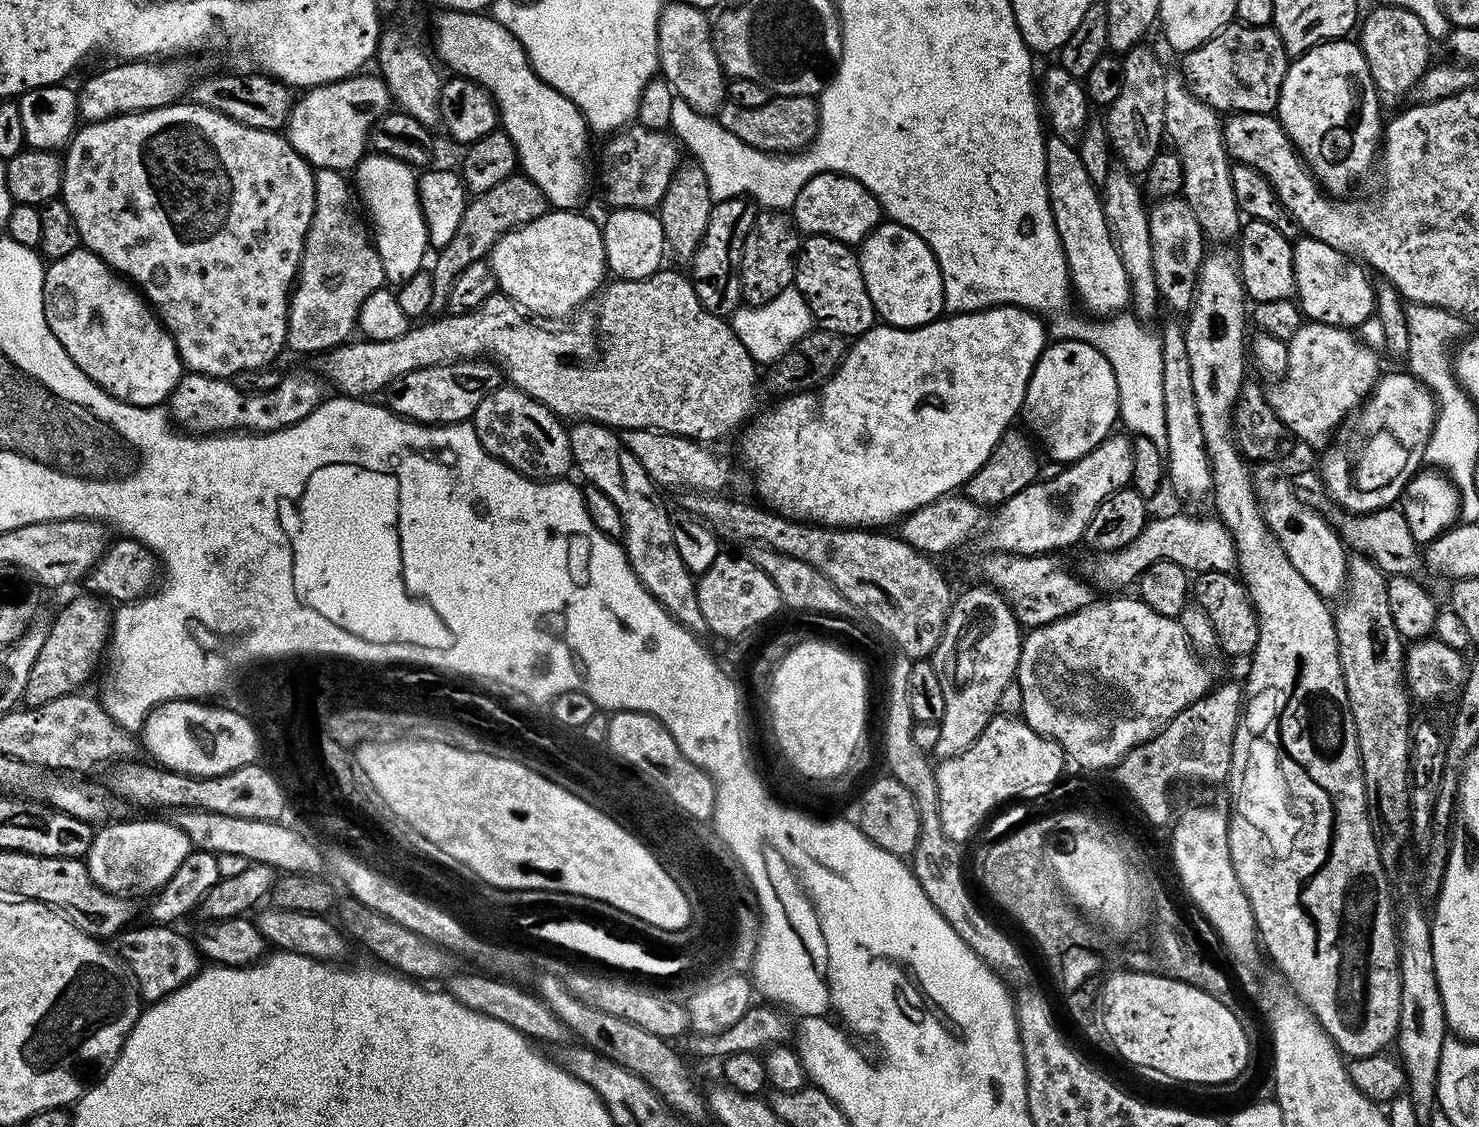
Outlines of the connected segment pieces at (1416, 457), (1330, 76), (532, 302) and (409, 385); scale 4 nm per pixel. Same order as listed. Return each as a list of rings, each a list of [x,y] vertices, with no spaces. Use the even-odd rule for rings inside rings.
[[[1396,372],[1393,376],[1381,375],[1375,392],[1355,417],[1356,425],[1348,440],[1348,457],[1344,460],[1345,470],[1352,472],[1352,488],[1344,492],[1349,500],[1348,508],[1352,511],[1349,513],[1371,514],[1389,507],[1395,496],[1396,499],[1403,497],[1404,491],[1425,463],[1436,429],[1438,405],[1435,396],[1417,376],[1404,372]],[[1367,436],[1372,436],[1372,464],[1377,468],[1376,476],[1385,480],[1384,488],[1376,488],[1373,492],[1364,492],[1368,484],[1368,460],[1364,457],[1364,439]]]
[[[1351,39],[1333,40],[1330,44],[1320,44],[1317,48],[1312,48],[1305,56],[1293,59],[1291,61],[1288,73],[1286,74],[1286,102],[1281,103],[1278,109],[1278,119],[1286,130],[1286,134],[1291,138],[1292,143],[1296,145],[1297,151],[1306,159],[1310,168],[1314,171],[1316,178],[1329,193],[1344,194],[1348,187],[1355,182],[1356,176],[1364,176],[1372,168],[1372,163],[1377,163],[1378,153],[1382,148],[1382,137],[1386,132],[1386,120],[1380,117],[1380,96],[1377,81],[1372,75],[1372,67],[1368,65],[1368,59],[1364,57],[1364,49],[1359,43],[1351,44]]]
[[[552,210],[533,224],[503,236],[490,257],[499,291],[548,320],[564,320],[571,312],[579,313],[610,276],[601,225],[580,215],[584,214]]]
[[[453,362],[437,368],[419,368],[393,382],[386,392],[386,406],[395,416],[403,416],[418,424],[466,424],[475,417],[481,402],[501,383],[499,380],[499,374],[488,364]]]

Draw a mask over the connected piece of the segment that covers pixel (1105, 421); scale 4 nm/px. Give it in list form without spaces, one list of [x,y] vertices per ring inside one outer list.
[[[1060,340],[1049,343],[1032,375],[1026,394],[1022,420],[1032,427],[1031,435],[1060,463],[1060,466],[1077,464],[1086,454],[1090,454],[1102,442],[1117,431],[1116,423],[1121,423],[1120,391],[1116,372],[1108,359],[1094,346],[1083,344],[1080,340]]]

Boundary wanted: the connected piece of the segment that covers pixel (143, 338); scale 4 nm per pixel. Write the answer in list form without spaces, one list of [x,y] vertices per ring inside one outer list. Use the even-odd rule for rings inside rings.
[[[72,250],[55,261],[44,274],[44,309],[50,322],[50,330],[54,330],[66,354],[70,354],[76,365],[99,388],[106,390],[106,394],[139,408],[159,408],[169,403],[170,396],[167,391],[156,392],[153,396],[140,396],[140,388],[164,388],[169,384],[169,389],[174,390],[180,385],[182,372],[179,367],[164,372],[171,366],[172,356],[174,360],[174,338],[147,299],[102,257],[87,250]]]

